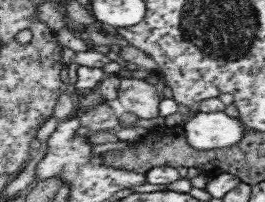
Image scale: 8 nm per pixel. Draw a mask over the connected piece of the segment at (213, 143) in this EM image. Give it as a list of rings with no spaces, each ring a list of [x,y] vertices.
[[[197,112],[183,125],[187,140],[196,149],[215,149],[239,143],[245,125],[224,112]]]

